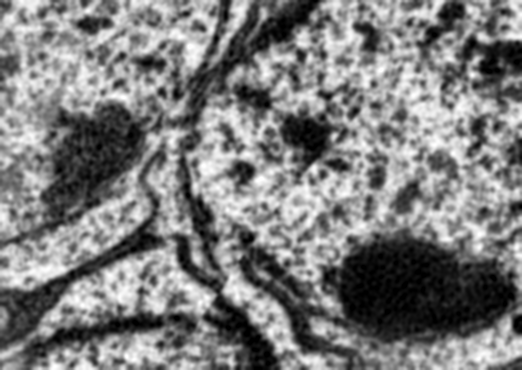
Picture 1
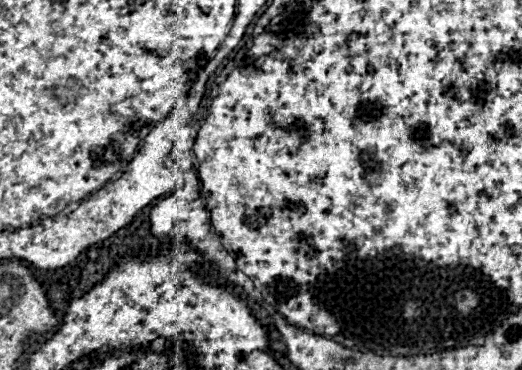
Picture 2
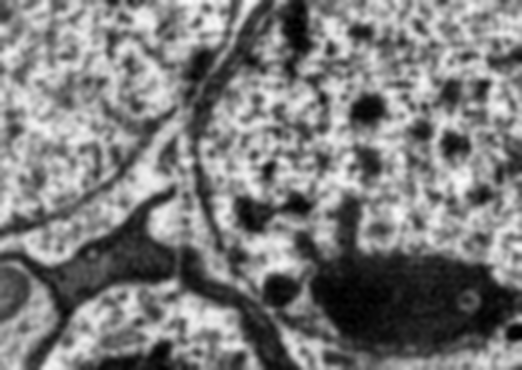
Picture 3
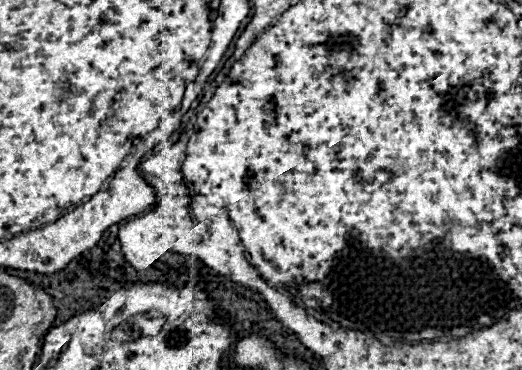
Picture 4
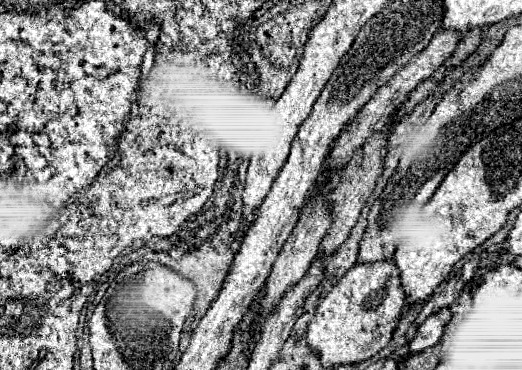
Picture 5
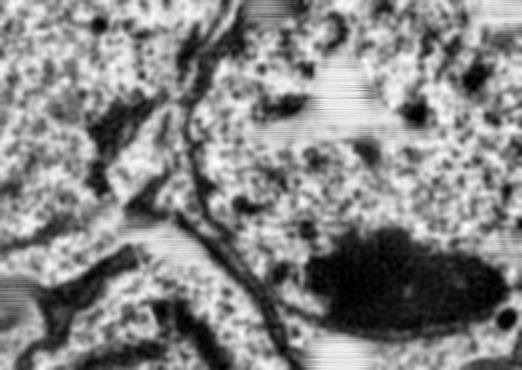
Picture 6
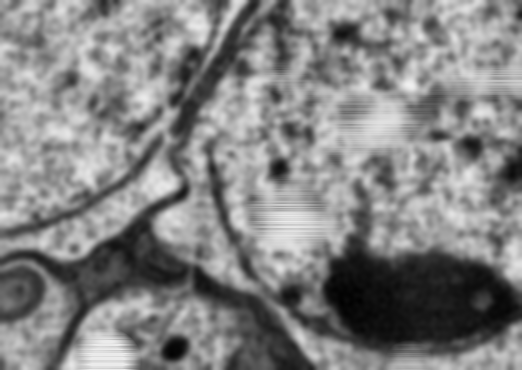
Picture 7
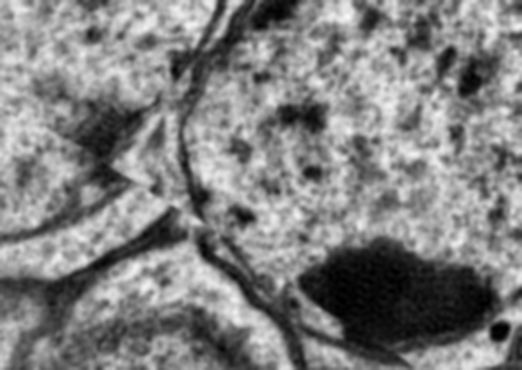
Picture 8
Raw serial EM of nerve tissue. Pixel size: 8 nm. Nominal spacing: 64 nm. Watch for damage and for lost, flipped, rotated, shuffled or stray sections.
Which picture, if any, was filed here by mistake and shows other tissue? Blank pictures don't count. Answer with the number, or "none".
5

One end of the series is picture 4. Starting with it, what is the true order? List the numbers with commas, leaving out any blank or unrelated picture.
4, 7, 3, 2, 6, 8, 1

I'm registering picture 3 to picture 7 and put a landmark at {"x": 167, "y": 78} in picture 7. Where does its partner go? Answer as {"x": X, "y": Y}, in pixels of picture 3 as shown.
{"x": 180, "y": 77}

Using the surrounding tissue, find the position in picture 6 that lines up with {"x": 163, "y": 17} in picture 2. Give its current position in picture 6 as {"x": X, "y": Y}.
{"x": 157, "y": 0}

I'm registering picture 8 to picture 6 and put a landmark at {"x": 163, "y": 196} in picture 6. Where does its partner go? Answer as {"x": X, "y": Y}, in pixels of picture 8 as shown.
{"x": 181, "y": 220}

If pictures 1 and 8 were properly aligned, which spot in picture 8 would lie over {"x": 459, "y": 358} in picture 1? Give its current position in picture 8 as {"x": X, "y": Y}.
{"x": 436, "y": 366}

